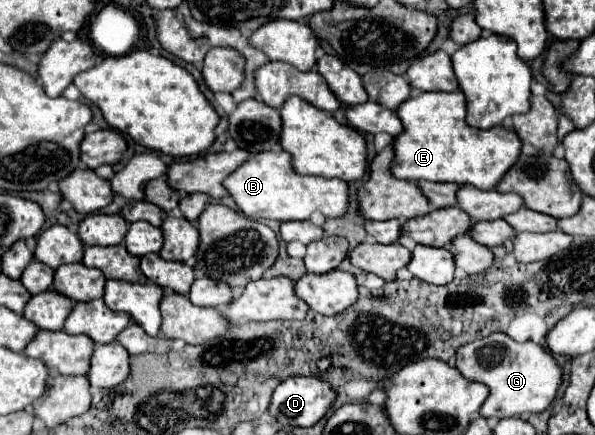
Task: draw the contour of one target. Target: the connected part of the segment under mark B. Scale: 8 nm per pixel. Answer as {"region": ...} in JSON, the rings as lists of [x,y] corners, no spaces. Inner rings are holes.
{"region":[[[266,151],[254,159],[248,159],[248,163],[240,165],[226,181],[224,187],[234,197],[236,205],[242,209],[242,213],[250,219],[276,219],[276,221],[304,221],[310,219],[314,211],[320,211],[324,217],[344,217],[350,205],[348,197],[348,183],[342,179],[322,179],[312,175],[300,175],[292,167],[292,157],[286,155],[286,151]]]}

